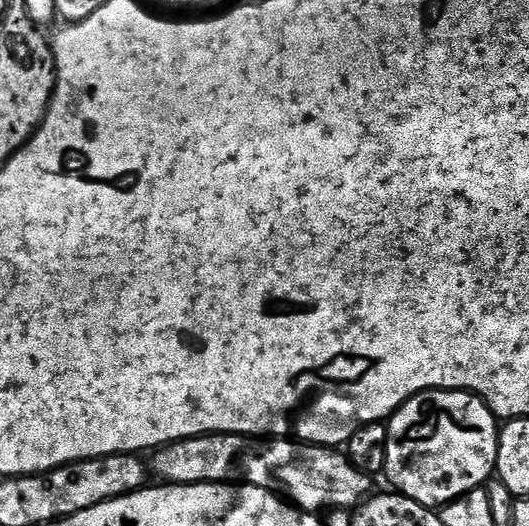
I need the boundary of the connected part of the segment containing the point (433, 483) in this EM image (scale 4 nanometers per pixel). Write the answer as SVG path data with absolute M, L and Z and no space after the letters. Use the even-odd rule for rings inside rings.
M422 390L419 394L414 394L401 409L396 410L386 423L387 427L387 468L385 478L392 482L394 489L403 494L406 498L417 500L417 504L430 506L432 508L442 508L448 502L457 500L463 494L468 494L470 490L478 490L484 484L491 481L495 474L495 465L497 464L497 448L499 447L500 423L482 398L476 394L471 394L467 390Z

